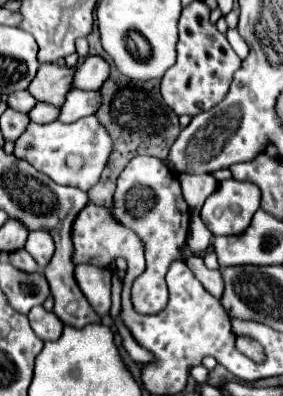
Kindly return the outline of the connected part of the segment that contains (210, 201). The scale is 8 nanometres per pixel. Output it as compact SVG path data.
M230 179L218 183L218 189L206 199L200 217L214 237L240 235L250 225L258 207L258 185Z

